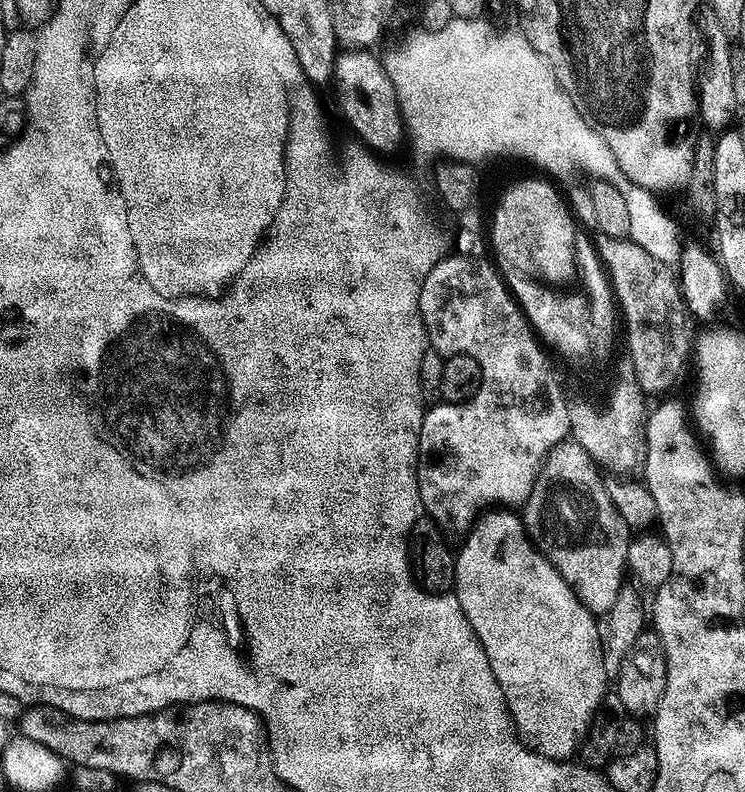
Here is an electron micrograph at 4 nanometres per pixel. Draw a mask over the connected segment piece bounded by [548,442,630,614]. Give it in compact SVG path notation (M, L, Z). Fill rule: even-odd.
M574 442L557 444L550 455L556 459L564 472L570 472L572 482L576 482L582 488L588 488L594 494L594 498L598 500L598 504L602 506L602 510L600 510L602 512L600 530L604 530L604 532L600 532L600 534L606 534L604 538L608 538L608 544L604 544L600 548L594 546L594 548L578 548L578 550L560 550L560 552L556 552L558 554L556 561L554 561L554 558L548 558L551 564L560 571L562 578L566 578L566 582L572 587L574 594L578 594L580 601L593 614L599 614L610 610L610 606L614 606L620 589L625 587L624 572L626 576L630 529L627 522L623 520L615 508L614 502L606 502L606 494L602 496L600 490L606 490L605 477L600 476L601 469L596 461L590 458L590 454L586 454L586 450L582 450L582 446L578 446Z

